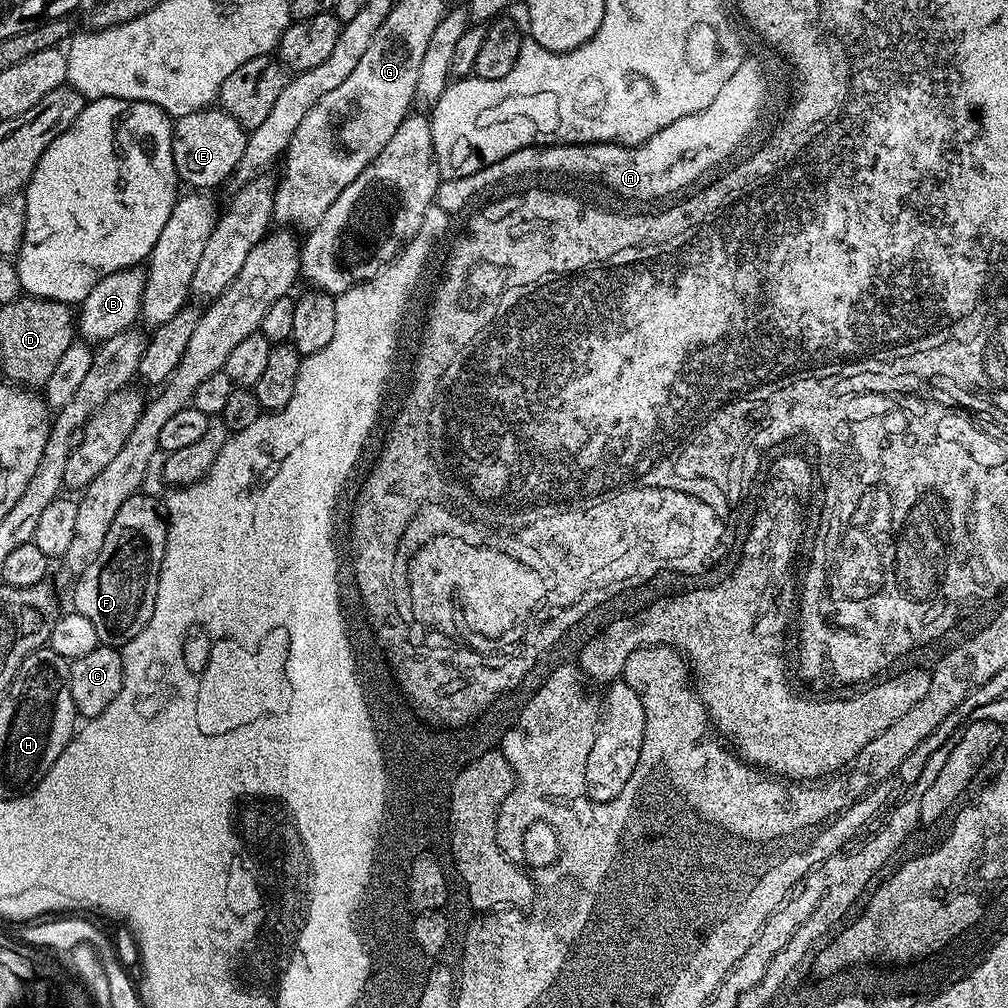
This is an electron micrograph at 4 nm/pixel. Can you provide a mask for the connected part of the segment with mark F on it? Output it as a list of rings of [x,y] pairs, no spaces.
[[[137,494],[122,502],[114,522],[106,530],[106,542],[98,550],[98,558],[90,562],[75,577],[76,589],[72,592],[71,607],[82,618],[88,619],[98,633],[101,645],[117,650],[123,648],[154,614],[154,598],[158,594],[158,578],[166,550],[168,525],[156,509],[152,496]]]

